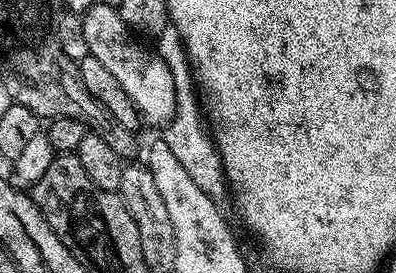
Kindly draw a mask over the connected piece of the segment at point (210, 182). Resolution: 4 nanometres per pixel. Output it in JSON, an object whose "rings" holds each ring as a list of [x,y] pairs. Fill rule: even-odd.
{"rings":[[[167,25],[156,36],[156,43],[158,43],[157,55],[171,70],[175,85],[175,108],[172,110],[170,119],[164,124],[164,130],[166,130],[164,138],[188,177],[196,181],[200,189],[215,201],[222,201],[222,198],[225,195],[227,198],[228,195],[226,174],[222,171],[222,158],[218,155],[218,146],[214,144],[213,134],[204,122],[204,107],[200,102],[199,92],[196,90],[196,76],[192,70],[190,56],[186,53],[186,46],[182,44],[182,38],[172,25]]]}

